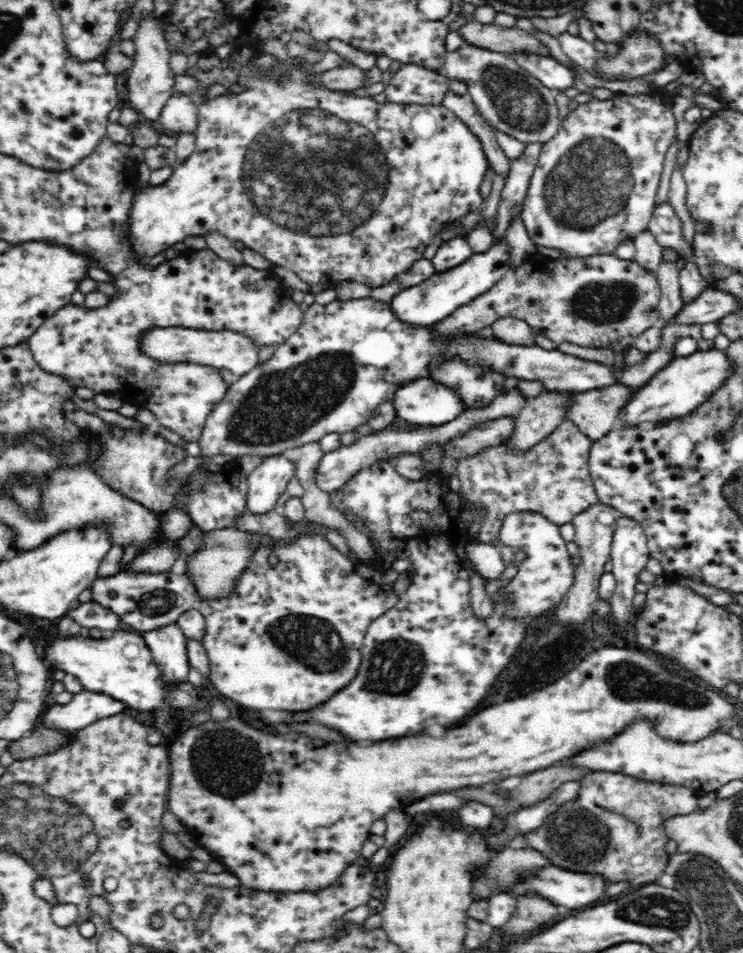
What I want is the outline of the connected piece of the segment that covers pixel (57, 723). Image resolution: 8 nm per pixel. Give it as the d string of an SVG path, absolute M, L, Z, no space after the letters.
M83 691L73 696L73 699L65 704L58 705L53 704L50 708L45 708L44 712L39 719L40 726L64 729L67 731L77 731L84 728L86 725L92 724L101 718L114 716L114 714L120 714L127 707L125 703L121 703L119 700L112 697L102 696L102 694L91 694L89 691Z

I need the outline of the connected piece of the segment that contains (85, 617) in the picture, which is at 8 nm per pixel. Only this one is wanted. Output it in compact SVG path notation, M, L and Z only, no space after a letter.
M93 600L81 603L77 608L67 612L70 619L87 629L97 628L103 632L111 633L120 629L122 621L107 606L102 606Z

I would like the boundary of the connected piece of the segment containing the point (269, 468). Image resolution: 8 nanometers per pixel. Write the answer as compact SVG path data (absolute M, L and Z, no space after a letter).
M284 454L261 459L259 465L247 476L246 512L264 514L277 507L277 500L286 492L290 478L296 475L296 463L286 459Z

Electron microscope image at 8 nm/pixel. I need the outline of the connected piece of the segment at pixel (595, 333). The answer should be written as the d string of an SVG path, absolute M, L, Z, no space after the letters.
M615 254L594 255L552 259L540 266L528 259L521 265L510 268L509 272L488 292L476 296L468 304L456 308L444 320L432 324L432 333L436 339L447 339L454 335L471 335L486 326L492 326L496 320L513 316L530 325L533 332L542 334L560 344L570 342L584 348L610 348L613 352L628 349L642 332L659 323L660 284L656 272L640 266L634 259L622 260Z

